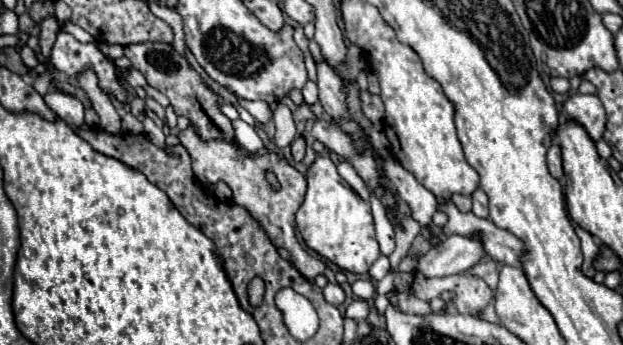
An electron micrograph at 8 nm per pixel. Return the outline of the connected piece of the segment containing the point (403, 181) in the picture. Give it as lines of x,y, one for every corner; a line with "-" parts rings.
385,159
385,175
395,185
399,199
411,207
411,217
421,225
429,225
437,211
437,197
425,189
397,159

